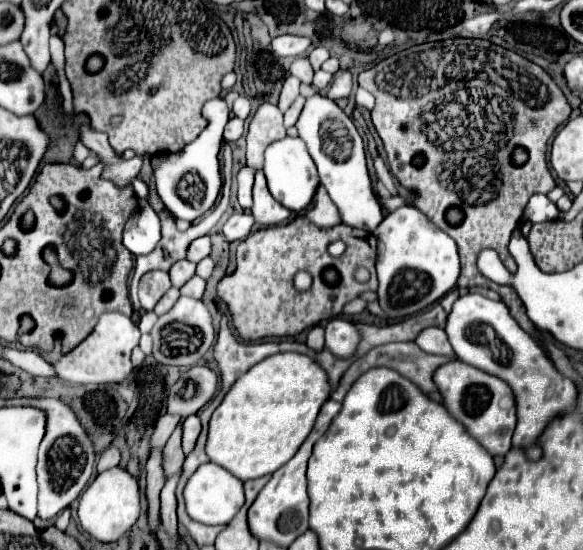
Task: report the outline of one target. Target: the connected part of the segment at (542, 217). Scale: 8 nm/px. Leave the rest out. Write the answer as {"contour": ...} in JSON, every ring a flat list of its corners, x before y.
{"contour":[[544,194,533,195,525,210,527,214,523,216,523,220,531,220,531,222,545,222,545,220,555,220,559,218,560,210,556,204,548,199]]}

